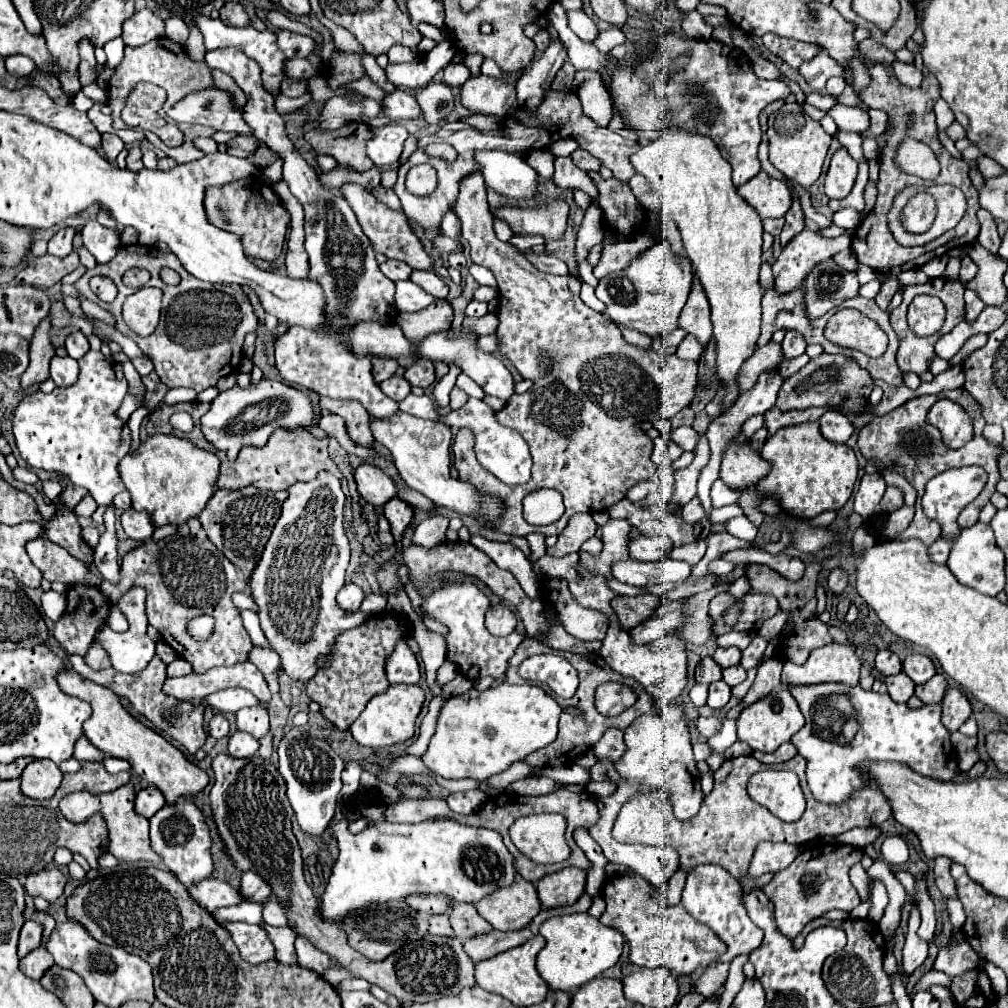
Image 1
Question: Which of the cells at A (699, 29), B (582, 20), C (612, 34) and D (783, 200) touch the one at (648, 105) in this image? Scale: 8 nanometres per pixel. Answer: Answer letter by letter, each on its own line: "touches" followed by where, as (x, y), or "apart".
A: touches (694, 38)
B: touches (574, 32)
C: touches (599, 48)
D: touches (749, 180)

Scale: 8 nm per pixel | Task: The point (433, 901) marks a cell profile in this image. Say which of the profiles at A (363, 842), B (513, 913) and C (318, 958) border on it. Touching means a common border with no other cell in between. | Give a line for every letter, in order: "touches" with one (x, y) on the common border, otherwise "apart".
A: touches (429, 893)
B: apart
C: apart

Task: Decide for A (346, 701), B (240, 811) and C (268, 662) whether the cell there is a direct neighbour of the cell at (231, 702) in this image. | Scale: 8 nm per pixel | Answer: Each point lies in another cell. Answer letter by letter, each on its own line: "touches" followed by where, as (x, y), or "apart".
A: apart
B: apart
C: apart

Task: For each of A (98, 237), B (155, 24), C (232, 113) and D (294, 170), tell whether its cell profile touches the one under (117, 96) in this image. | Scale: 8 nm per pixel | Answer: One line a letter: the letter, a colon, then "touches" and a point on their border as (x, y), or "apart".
A: apart
B: touches (145, 42)
C: touches (195, 92)
D: touches (207, 64)

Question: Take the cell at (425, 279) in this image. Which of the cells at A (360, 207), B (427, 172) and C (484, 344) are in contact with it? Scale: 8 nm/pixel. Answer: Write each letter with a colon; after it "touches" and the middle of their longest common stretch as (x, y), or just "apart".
A: touches (421, 269)
B: apart
C: apart

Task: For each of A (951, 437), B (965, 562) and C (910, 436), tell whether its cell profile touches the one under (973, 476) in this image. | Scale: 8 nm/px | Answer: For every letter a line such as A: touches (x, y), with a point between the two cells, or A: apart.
A: apart
B: touches (950, 545)
C: touches (962, 509)

